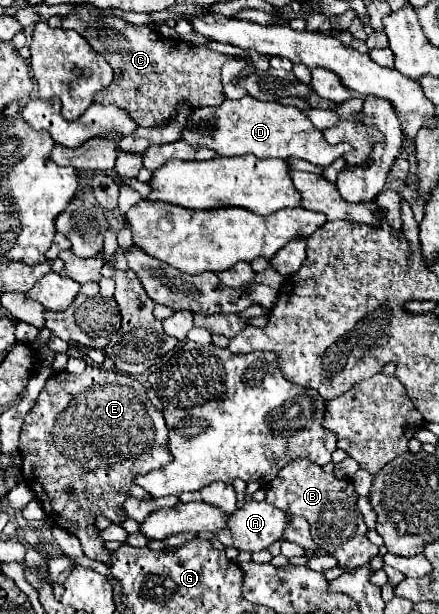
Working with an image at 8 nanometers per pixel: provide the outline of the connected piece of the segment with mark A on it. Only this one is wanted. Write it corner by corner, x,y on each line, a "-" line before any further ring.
246,501
240,509
236,509
234,513
228,515
228,531
234,539
234,549
238,551
248,551
248,553
254,553
254,551
262,551
266,549
270,543
274,541
280,541
282,539
282,531
288,527
288,515
276,507
272,507
270,503
266,501

